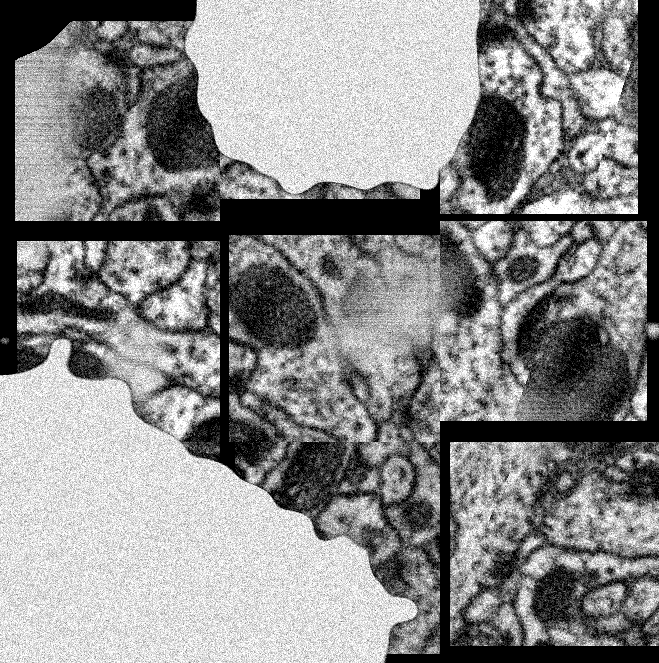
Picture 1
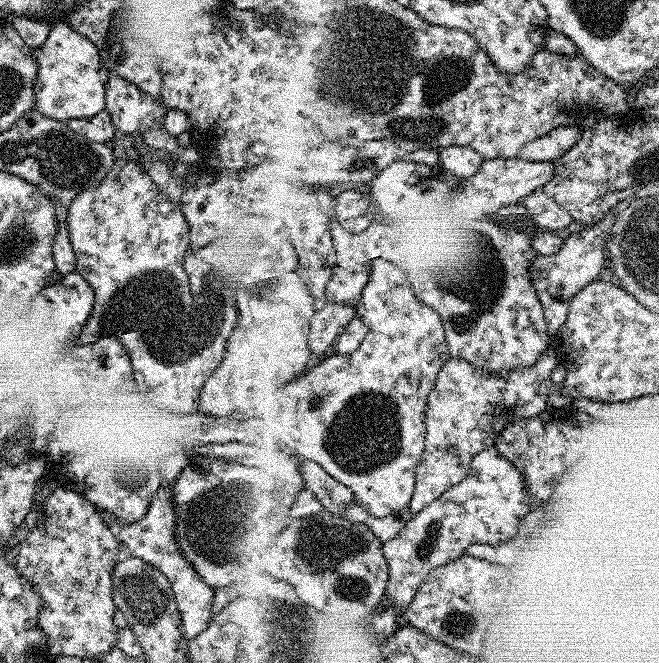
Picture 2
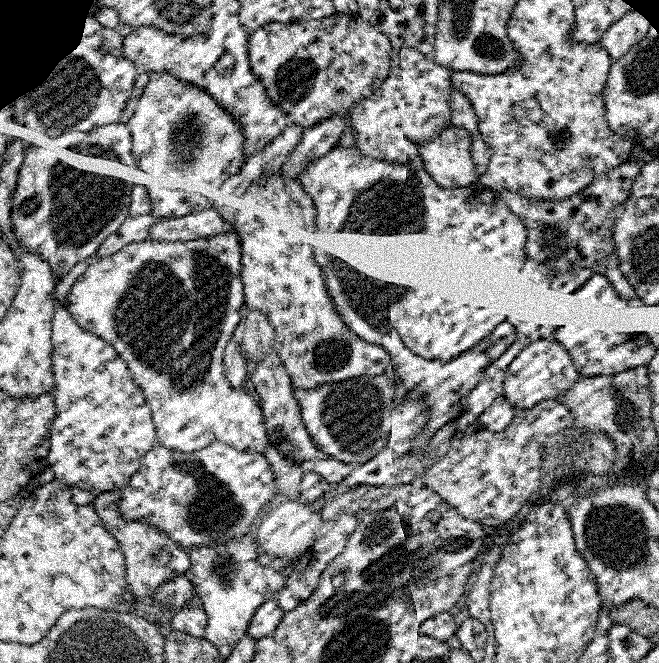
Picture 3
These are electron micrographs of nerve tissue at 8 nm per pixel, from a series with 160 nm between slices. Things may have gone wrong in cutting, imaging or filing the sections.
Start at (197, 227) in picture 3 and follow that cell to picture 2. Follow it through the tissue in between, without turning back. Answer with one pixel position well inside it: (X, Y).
(334, 498)

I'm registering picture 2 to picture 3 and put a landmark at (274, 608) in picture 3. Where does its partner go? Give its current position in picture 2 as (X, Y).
(459, 165)

